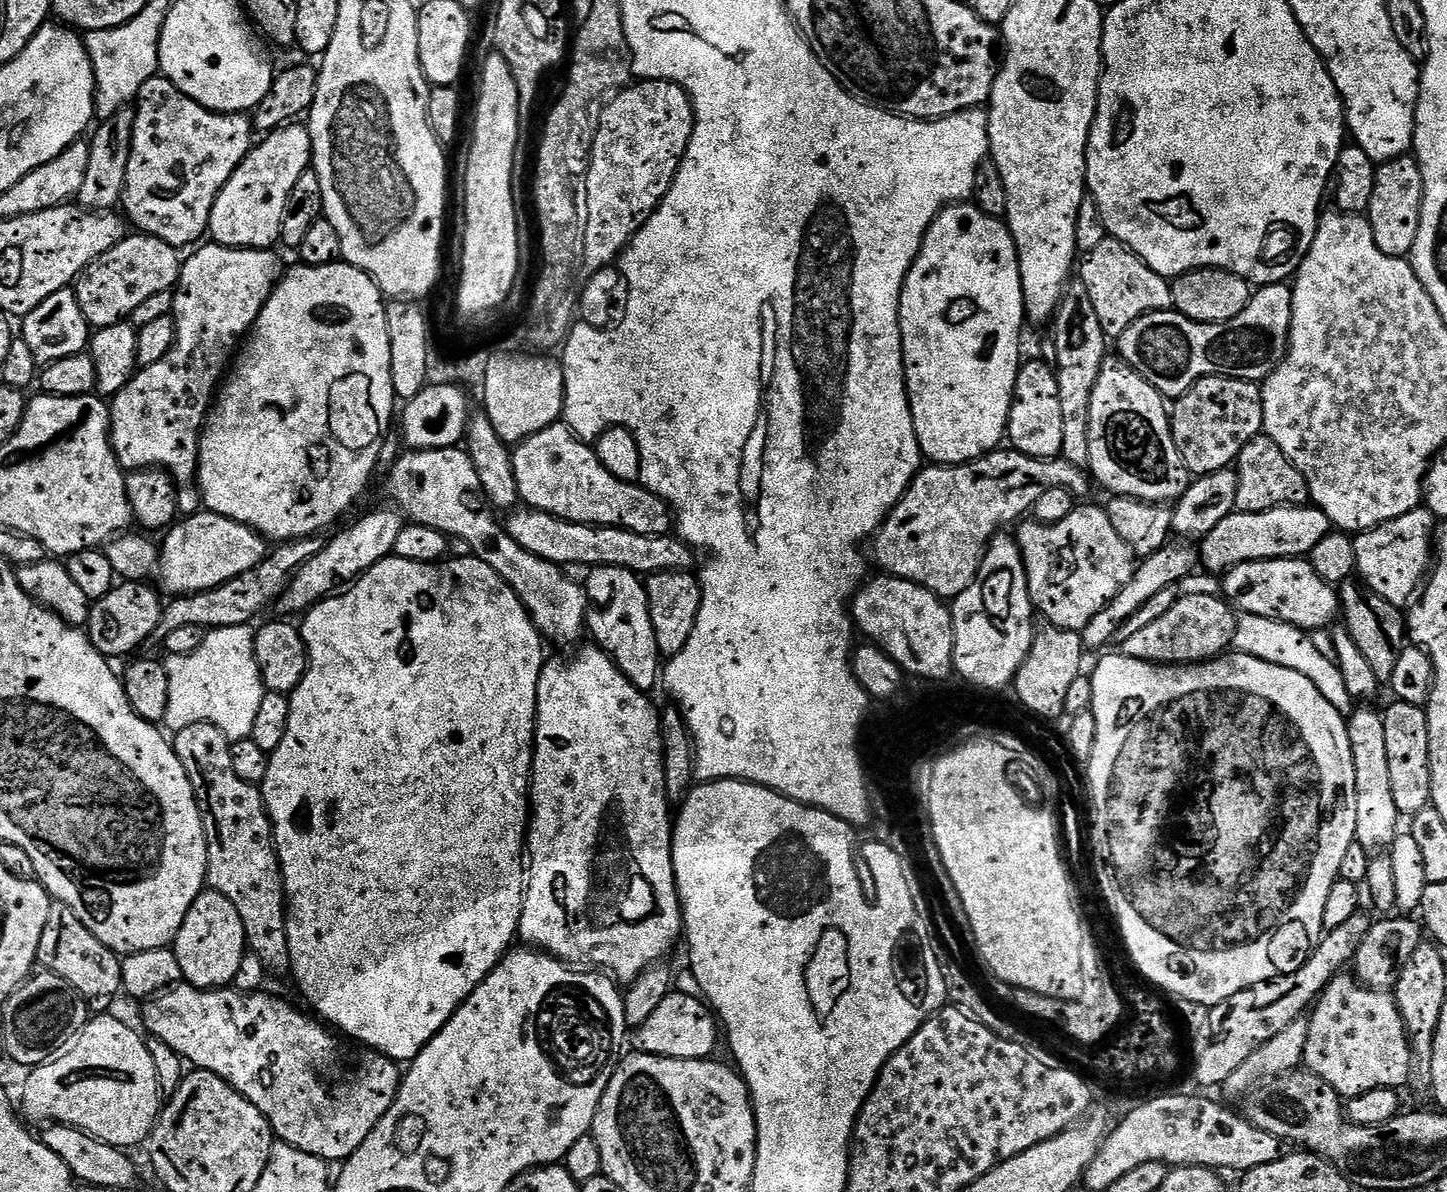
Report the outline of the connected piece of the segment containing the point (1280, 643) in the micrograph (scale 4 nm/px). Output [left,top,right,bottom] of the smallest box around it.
[1234,615,1354,714]

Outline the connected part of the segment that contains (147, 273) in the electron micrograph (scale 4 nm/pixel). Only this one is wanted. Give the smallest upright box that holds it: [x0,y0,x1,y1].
[75,234,181,329]

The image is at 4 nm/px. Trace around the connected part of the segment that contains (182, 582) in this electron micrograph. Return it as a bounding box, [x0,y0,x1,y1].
[158,510,270,597]

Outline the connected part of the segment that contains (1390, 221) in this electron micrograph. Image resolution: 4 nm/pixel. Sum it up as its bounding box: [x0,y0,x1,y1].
[1366,155,1423,258]

